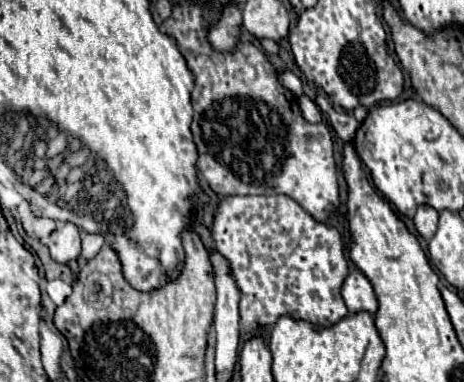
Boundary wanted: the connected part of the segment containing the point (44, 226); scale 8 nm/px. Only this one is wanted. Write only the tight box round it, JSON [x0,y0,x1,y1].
[18,202,56,240]

